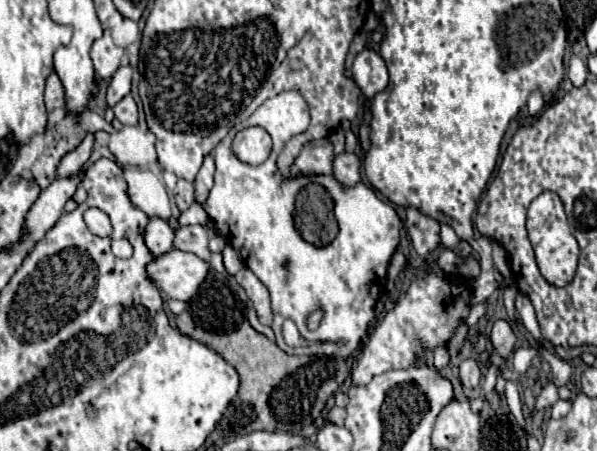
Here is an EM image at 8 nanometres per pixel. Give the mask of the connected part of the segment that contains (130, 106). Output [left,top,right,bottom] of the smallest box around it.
[114,95,138,125]

